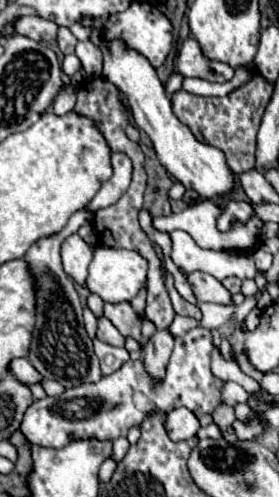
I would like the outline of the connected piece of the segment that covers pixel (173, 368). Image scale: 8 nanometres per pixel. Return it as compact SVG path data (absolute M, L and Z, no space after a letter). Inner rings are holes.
M195 327L183 337L175 337L175 349L161 381L153 381L141 361L129 359L121 369L97 383L83 383L67 389L61 397L45 397L35 401L23 417L21 431L33 445L65 447L69 441L91 437L99 441L115 441L117 437L125 437L131 427L139 427L149 415L169 413L177 407L187 407L197 417L213 413L213 409L221 403L221 389L225 381L211 373L211 351L211 331Z

